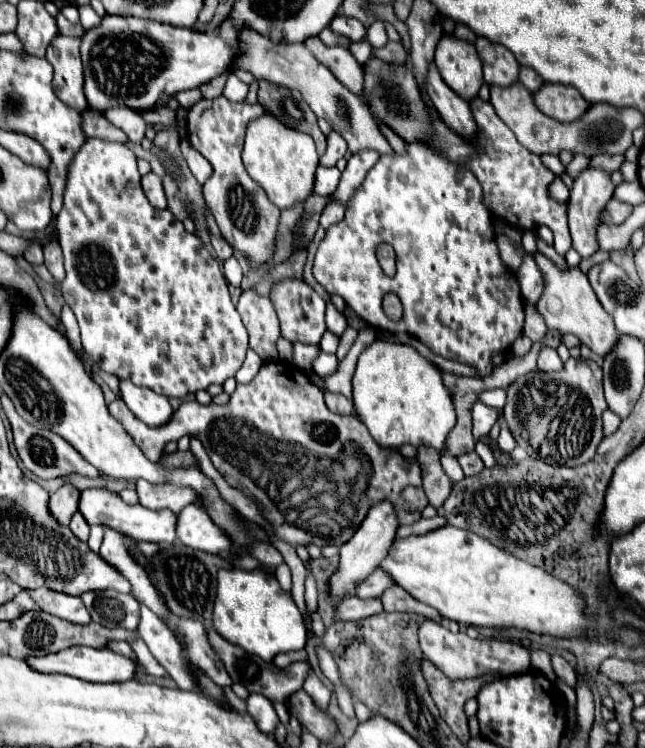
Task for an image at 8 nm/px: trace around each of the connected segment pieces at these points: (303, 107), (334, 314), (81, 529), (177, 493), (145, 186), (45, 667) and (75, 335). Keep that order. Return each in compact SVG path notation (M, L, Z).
M260 80L258 100L282 124L286 124L294 130L300 130L300 132L308 132L316 142L318 154L320 156L324 154L326 136L320 132L318 124L316 124L316 116L308 108L306 100L302 100L300 92L294 92L288 88L278 88L278 84L268 84L268 80Z
M332 302L326 304L326 326L328 326L328 330L334 332L336 336L342 336L342 332L348 328L348 322L346 322L344 314L342 314Z
M74 512L72 520L70 520L70 530L72 530L82 542L88 540L88 524L86 524L86 520L82 520L80 512Z
M138 480L136 492L140 504L150 510L170 508L178 514L186 504L194 502L194 492L190 492L190 488L174 488L174 484L146 484L146 480Z
M154 172L142 176L142 190L144 190L148 202L150 202L154 208L166 208L164 188L162 188L160 178L158 178Z
M74 646L74 648L66 648L62 652L56 654L46 654L46 656L28 656L24 658L36 672L46 672L46 674L68 674L86 682L124 682L134 678L134 670L136 664L108 648L104 650L94 650L94 648L86 648L86 646Z
M64 306L61 312L61 321L65 327L65 335L74 350L83 350L80 330L77 319L69 306Z

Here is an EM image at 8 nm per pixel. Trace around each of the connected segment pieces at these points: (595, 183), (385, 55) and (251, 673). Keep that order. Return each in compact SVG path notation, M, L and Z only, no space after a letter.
M586 168L580 172L580 176L574 180L574 186L570 190L570 206L568 206L568 226L572 234L572 246L578 250L582 258L592 256L598 250L596 244L596 226L598 226L598 214L606 206L606 202L612 198L614 184L610 182L610 174L596 170L596 168Z
M389 41L384 50L373 48L372 54L385 62L404 64L406 61L406 52L401 42Z
M208 624L208 638L210 638L210 644L214 646L214 650L218 652L218 656L224 660L226 670L228 670L228 674L230 674L230 678L232 678L234 682L240 682L240 684L244 684L250 692L264 694L266 698L270 698L270 700L274 700L274 702L284 702L292 692L300 690L302 684L304 684L304 680L306 680L306 676L308 676L308 672L312 670L310 662L306 662L306 660L304 660L304 662L294 662L294 664L290 664L286 670L280 670L280 668L276 668L274 664L268 664L268 662L264 662L262 658L258 658L258 656L254 656L254 654L248 654L248 652L244 652L242 648L234 646L234 644L228 644L226 640L222 640L222 636L218 636L218 634L214 632L214 628L212 628L210 624Z

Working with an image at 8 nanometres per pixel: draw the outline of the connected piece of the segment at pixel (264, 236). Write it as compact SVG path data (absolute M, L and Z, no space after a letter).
M224 96L214 100L200 100L188 110L188 140L214 168L214 174L204 184L204 200L216 218L222 236L232 248L244 252L252 266L268 264L280 220L280 208L270 204L264 188L248 176L240 158L246 126L260 114L260 104L252 106L246 102L228 102Z

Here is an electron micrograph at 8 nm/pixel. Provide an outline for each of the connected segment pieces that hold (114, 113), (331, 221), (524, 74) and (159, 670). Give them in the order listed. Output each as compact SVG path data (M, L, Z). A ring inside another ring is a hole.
M110 108L104 112L104 116L118 128L122 128L130 142L140 144L146 134L146 122L142 116L130 108Z
M328 206L328 210L320 216L320 226L330 228L330 226L338 224L342 220L342 212L344 212L342 206Z
M520 66L520 74L518 74L518 80L530 90L530 92L534 92L534 90L538 90L542 84L544 84L544 80L532 70L532 68L522 68Z
M136 638L136 640L130 641L129 644L134 652L136 652L138 662L144 667L148 674L154 677L168 676L166 670L152 656L141 638Z

